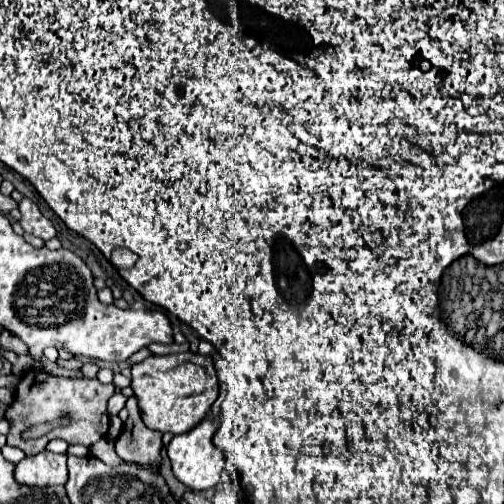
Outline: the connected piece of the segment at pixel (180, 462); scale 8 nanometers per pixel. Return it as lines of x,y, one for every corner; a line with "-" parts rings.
203,418
193,430
189,430
187,434
179,434
171,440
171,444
167,446
167,454
171,458
171,466
173,466
173,474
187,484
193,490
207,490
207,488
215,488
225,476
233,474
229,464
227,464
227,456
225,452
221,452
219,448
213,446
213,436
215,436
215,426
211,418

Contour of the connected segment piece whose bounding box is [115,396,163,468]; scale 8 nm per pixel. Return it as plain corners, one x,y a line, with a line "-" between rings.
133,396
126,401
125,408
129,416
121,436
115,440
115,450
125,462
135,462
135,464
151,464
151,466
161,466
161,432
149,430
143,420
139,410
138,400

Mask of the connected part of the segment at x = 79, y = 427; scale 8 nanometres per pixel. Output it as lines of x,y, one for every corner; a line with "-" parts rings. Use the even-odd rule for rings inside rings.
45,374
45,376
47,378
41,378
41,382
37,378
33,378
35,382
31,382
29,388
23,386
23,392
17,390
17,396
15,396
13,404
5,412
5,418
11,424
9,434
7,434
7,444
21,448
25,454
39,454
39,452
45,450
47,442
51,442
53,438
61,438
69,444
81,444
81,446
87,446
87,448
93,446
95,442
99,442
101,438
105,438
107,430
109,430
107,400
115,392
115,386
113,384
101,384
96,378
73,380
73,378
55,378
51,374
-
49,402
53,402
53,404
49,406
-
61,416
67,416
69,424
55,426
51,432
47,432
41,438
23,440
21,434
27,428
37,426
37,424
45,424
45,422
55,422

